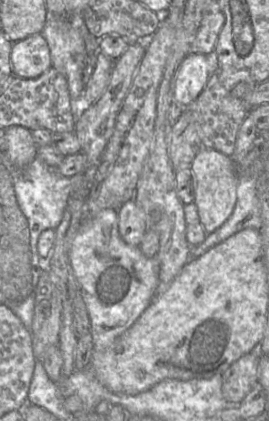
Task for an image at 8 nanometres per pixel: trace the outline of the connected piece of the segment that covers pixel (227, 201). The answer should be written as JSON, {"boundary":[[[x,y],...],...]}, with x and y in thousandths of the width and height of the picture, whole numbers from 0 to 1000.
{"boundary":[[[751,349],[706,394],[721,485],[732,492],[743,530],[770,556],[818,542],[859,513],[881,477],[881,444],[892,413],[862,373],[796,354]]]}

